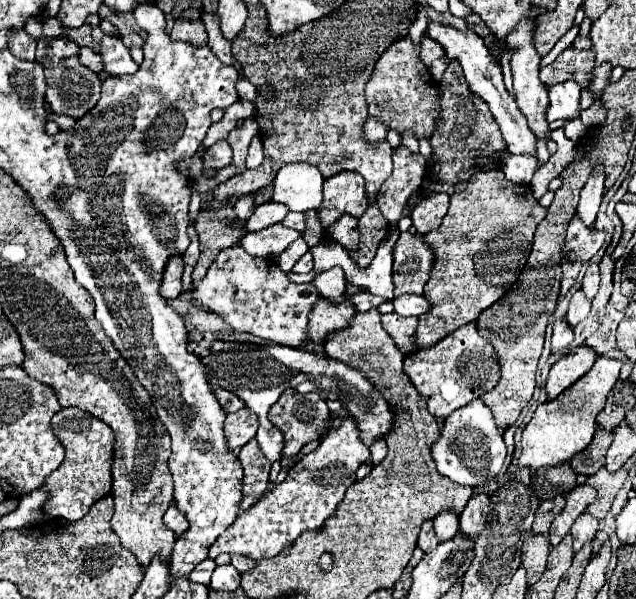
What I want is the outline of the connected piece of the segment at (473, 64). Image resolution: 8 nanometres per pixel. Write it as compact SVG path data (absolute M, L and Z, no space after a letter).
M430 22L426 34L442 44L442 48L446 50L448 58L458 58L460 60L470 90L474 94L478 94L490 106L490 112L492 112L496 124L500 126L500 132L502 132L502 136L504 136L504 140L508 144L508 152L512 152L512 154L524 154L524 152L536 154L536 138L530 132L530 128L526 124L526 118L518 110L518 106L514 102L514 96L504 88L500 62L492 56L492 52L484 44L484 40L476 32L458 32L454 28L442 26L438 22Z

